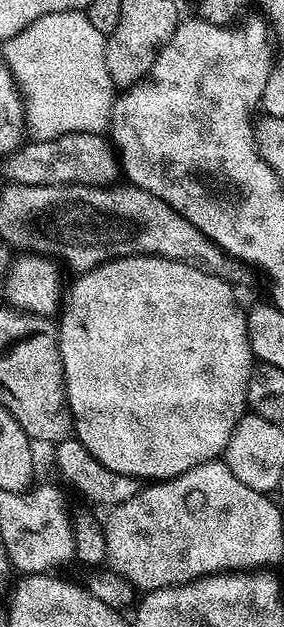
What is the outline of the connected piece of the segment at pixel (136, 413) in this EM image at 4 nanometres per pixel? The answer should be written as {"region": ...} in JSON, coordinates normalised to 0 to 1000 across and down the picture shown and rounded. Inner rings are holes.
{"region":[[[458,407],[437,413],[387,413],[320,432],[289,434],[268,445],[278,447],[254,455],[250,466],[239,470],[232,466],[201,509],[261,699],[278,700],[306,721],[370,742],[370,748],[398,748],[398,754],[440,754],[493,767],[606,764],[694,742],[768,734],[796,721],[799,705],[835,671],[873,654],[870,622],[891,603],[884,590],[905,585],[905,574],[877,550],[870,496],[827,478],[827,464],[813,459],[824,456],[803,447],[750,442],[680,423],[574,413],[563,407]]]}

